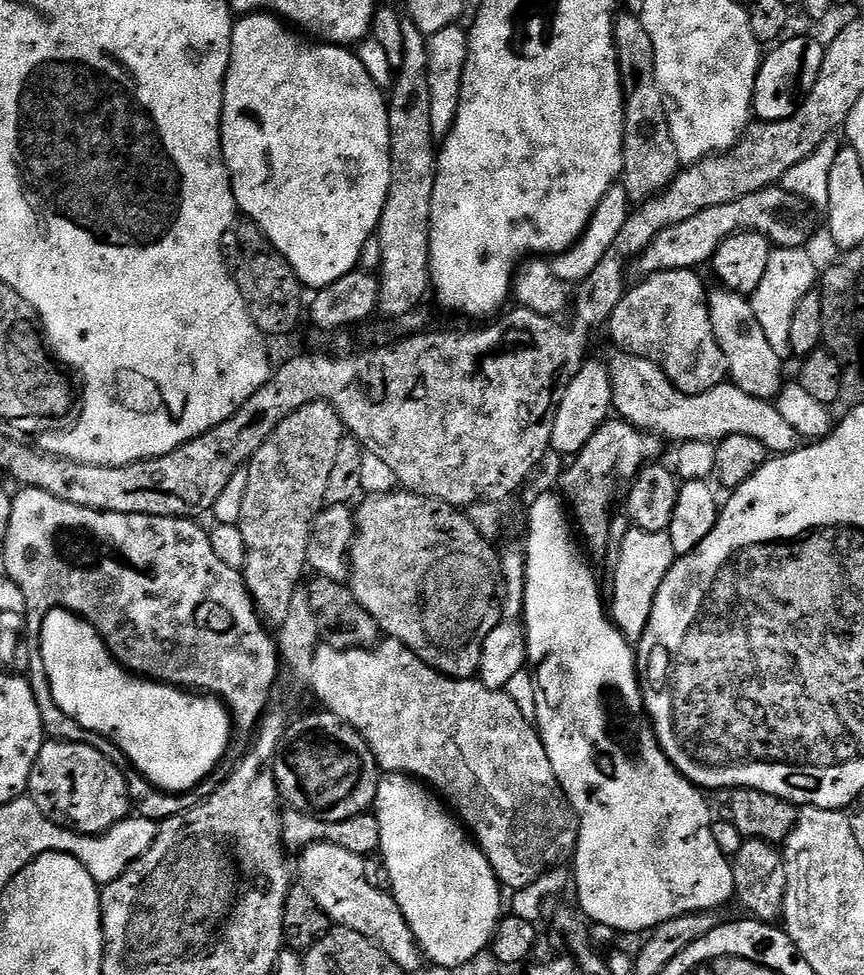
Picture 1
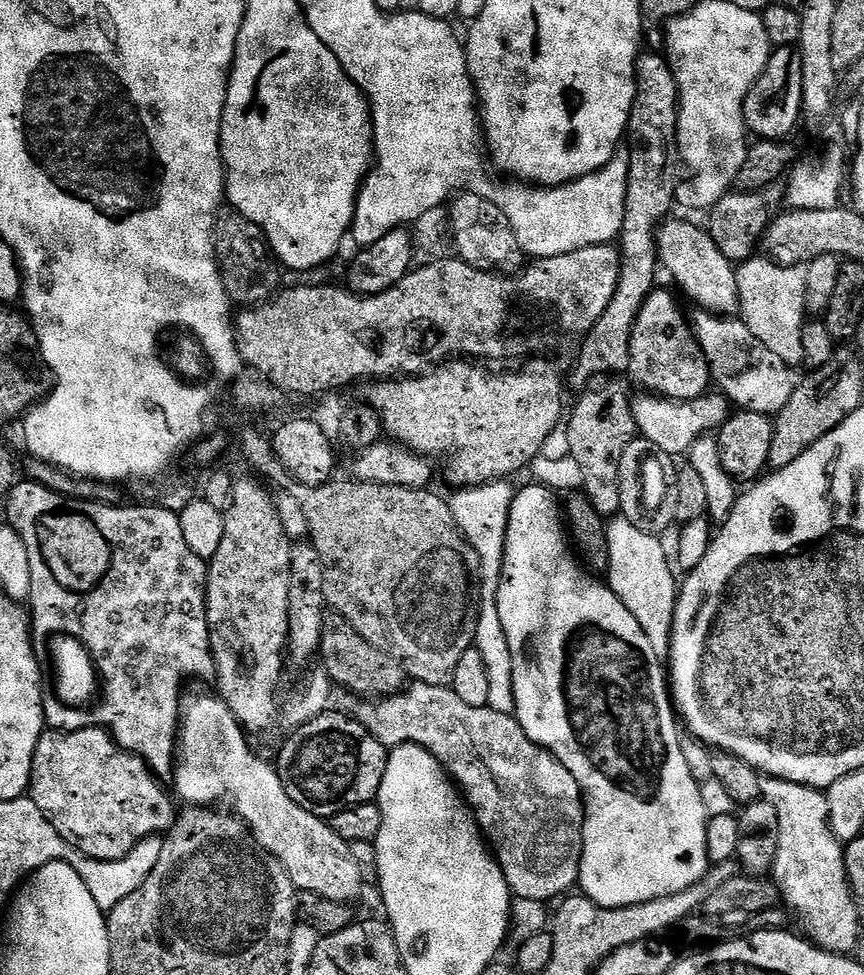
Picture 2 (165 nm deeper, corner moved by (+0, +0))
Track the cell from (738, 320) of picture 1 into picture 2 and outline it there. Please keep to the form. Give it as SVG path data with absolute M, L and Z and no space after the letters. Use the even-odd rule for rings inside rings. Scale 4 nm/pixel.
M675 218L669 219L667 222L660 225L660 231L656 233L656 251L658 253L659 263L662 265L666 271L672 275L672 280L689 296L690 299L696 303L695 307L697 309L703 310L705 312L713 312L716 316L731 316L735 317L740 310L740 299L738 298L738 278L736 277L736 268L734 267L733 261L726 258L726 254L722 254L722 250L718 250L718 246L714 246L714 238L711 232L708 231L707 227L701 226L700 228L696 224L691 224L688 220L675 220Z

